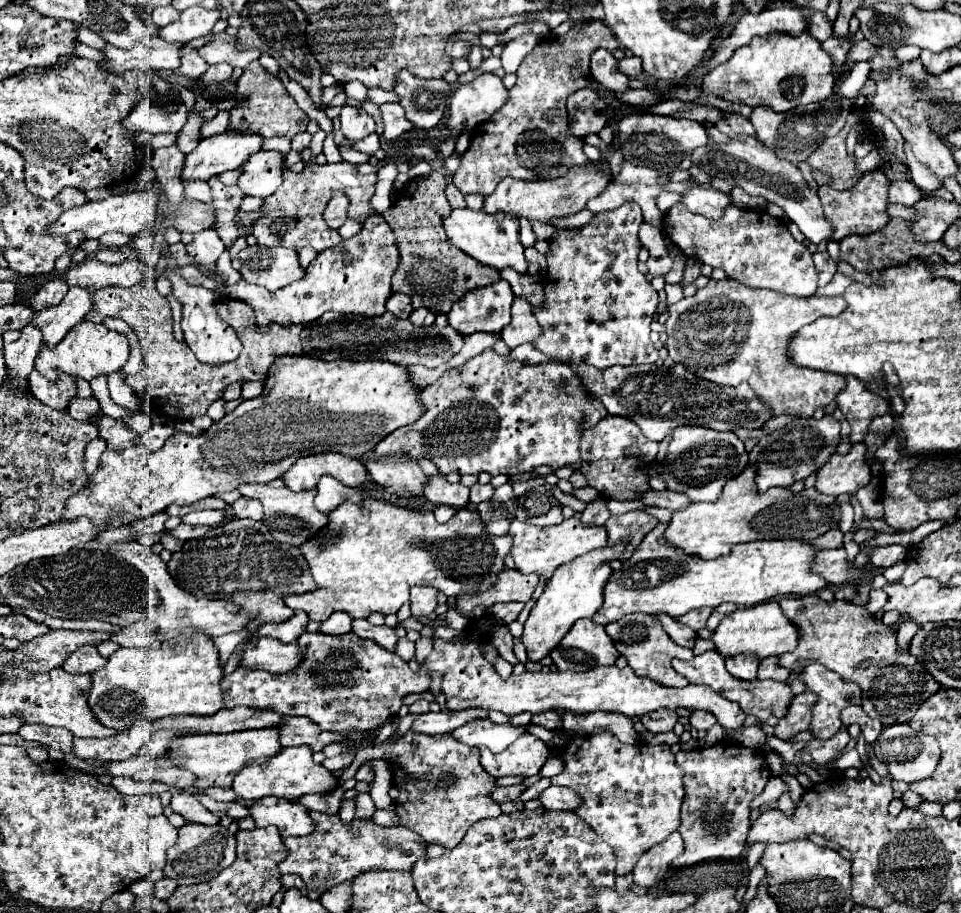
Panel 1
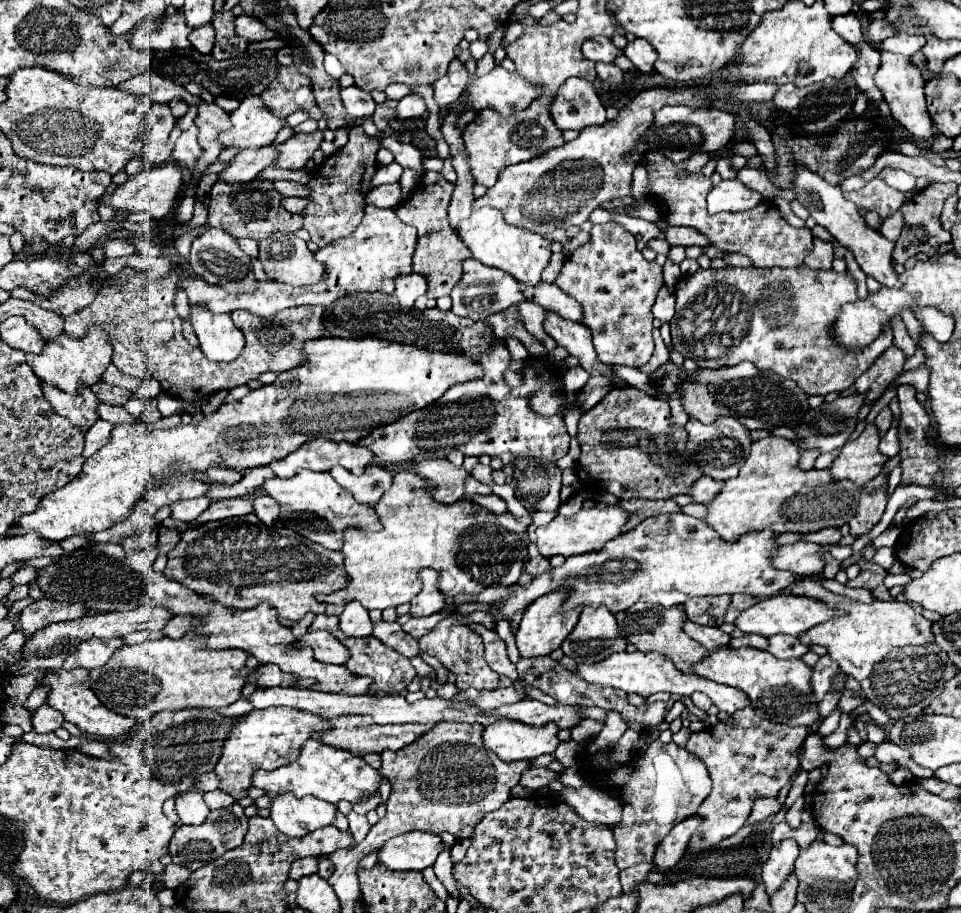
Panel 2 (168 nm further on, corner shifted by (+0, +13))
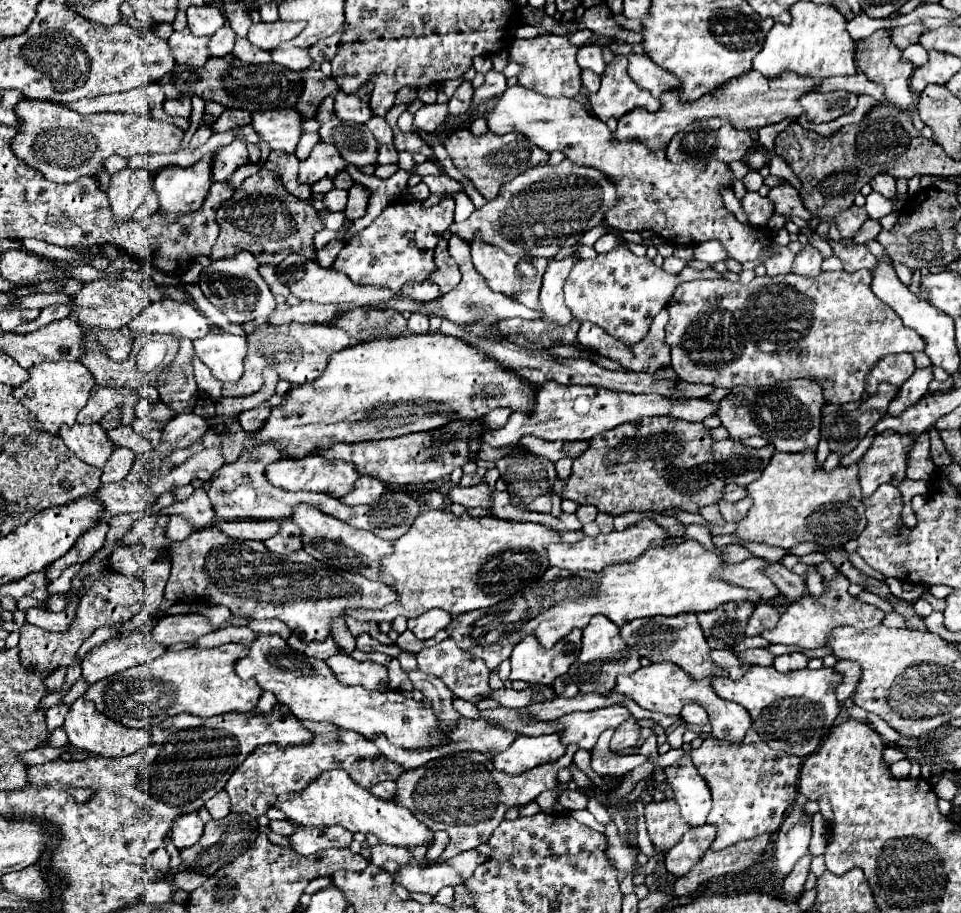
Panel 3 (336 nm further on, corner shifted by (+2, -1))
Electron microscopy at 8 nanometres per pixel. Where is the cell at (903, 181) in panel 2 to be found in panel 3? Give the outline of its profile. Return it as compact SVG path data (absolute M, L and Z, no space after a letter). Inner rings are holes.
M875 175L871 187L873 187L873 191L885 195L887 199L895 197L895 179L891 175Z

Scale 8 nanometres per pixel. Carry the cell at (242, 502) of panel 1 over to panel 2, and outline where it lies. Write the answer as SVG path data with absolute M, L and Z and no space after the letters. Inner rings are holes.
M257 491L253 497L251 497L253 505L255 505L255 515L265 523L265 525L273 525L273 523L279 523L279 505L273 497L269 497L267 493L263 491Z

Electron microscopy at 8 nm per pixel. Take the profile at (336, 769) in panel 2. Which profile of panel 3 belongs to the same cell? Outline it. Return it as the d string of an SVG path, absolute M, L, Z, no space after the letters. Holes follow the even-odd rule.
M333 769L329 773L323 773L319 779L315 779L309 787L305 787L299 793L285 793L281 799L275 803L277 809L281 809L289 821L297 825L341 825L351 833L365 833L365 835L375 835L379 843L383 845L395 845L395 847L431 847L433 843L433 833L421 823L419 819L413 817L413 813L393 801L381 801L375 795L371 795L367 789L359 787L357 783L351 781L351 777L341 771Z

